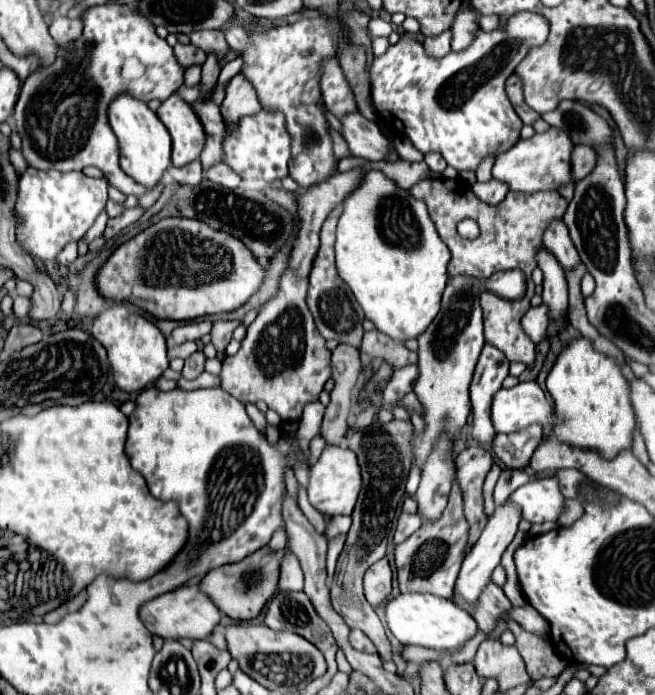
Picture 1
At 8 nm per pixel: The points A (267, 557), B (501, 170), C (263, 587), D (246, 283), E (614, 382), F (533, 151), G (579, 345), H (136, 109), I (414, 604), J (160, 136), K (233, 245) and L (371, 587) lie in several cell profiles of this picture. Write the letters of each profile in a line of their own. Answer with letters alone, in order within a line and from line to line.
A C
B F
D K
E G
H J
I
L

